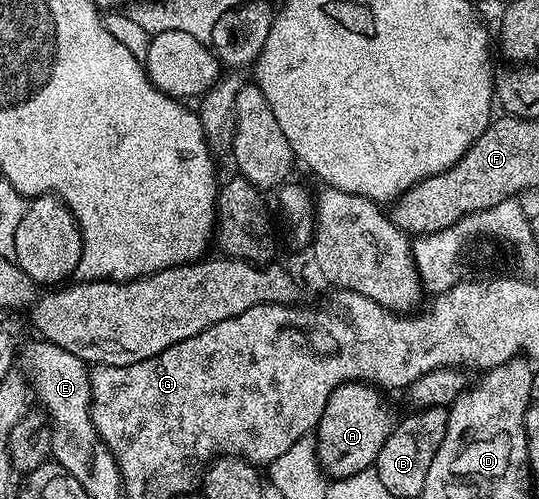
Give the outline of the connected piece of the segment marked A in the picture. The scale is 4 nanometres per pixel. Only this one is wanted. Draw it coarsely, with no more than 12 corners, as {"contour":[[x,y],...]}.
{"contour":[[343,383],[315,452],[332,480],[370,471],[393,426],[384,392]]}

